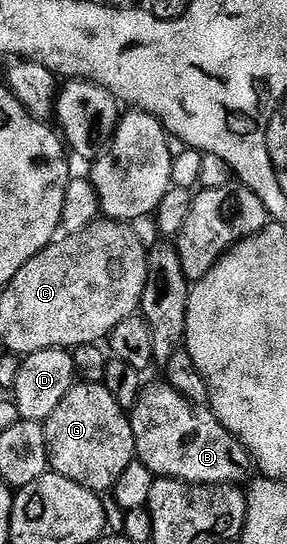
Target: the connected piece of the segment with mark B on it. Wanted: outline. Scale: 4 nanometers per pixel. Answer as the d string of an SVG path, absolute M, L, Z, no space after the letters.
M169 383L161 384L147 384L142 390L141 397L132 406L130 422L138 448L137 460L148 466L159 478L184 481L191 485L233 485L238 487L243 484L241 481L249 482L251 480L250 465L252 469L250 453L218 422L218 416L214 414L213 408L188 400Z

